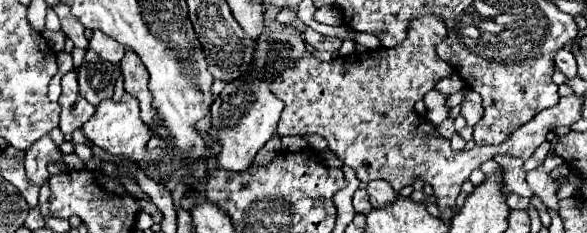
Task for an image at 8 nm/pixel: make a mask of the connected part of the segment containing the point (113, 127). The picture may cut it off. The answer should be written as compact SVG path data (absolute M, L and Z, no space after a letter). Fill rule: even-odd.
M124 94L120 102L114 100L102 100L96 106L94 116L82 126L82 132L88 140L92 140L96 146L100 146L102 150L110 152L110 154L118 154L124 156L132 162L142 162L146 156L146 144L152 138L150 130L146 128L146 124L140 120L140 108L136 98L132 98L130 94Z

